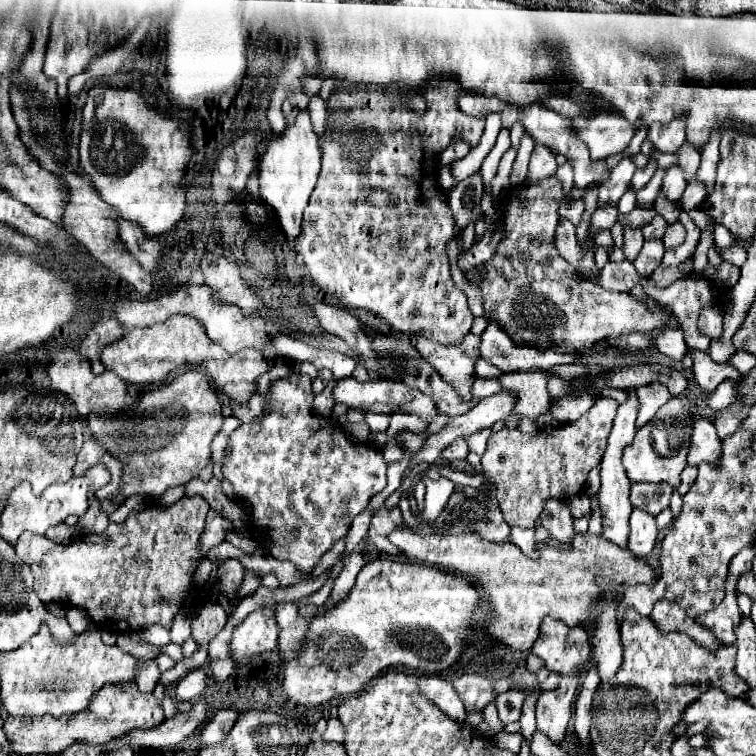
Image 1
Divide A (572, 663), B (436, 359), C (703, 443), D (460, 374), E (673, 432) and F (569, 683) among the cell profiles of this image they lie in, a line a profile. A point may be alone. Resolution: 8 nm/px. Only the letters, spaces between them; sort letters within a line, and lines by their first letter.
A
B D
C
E
F

